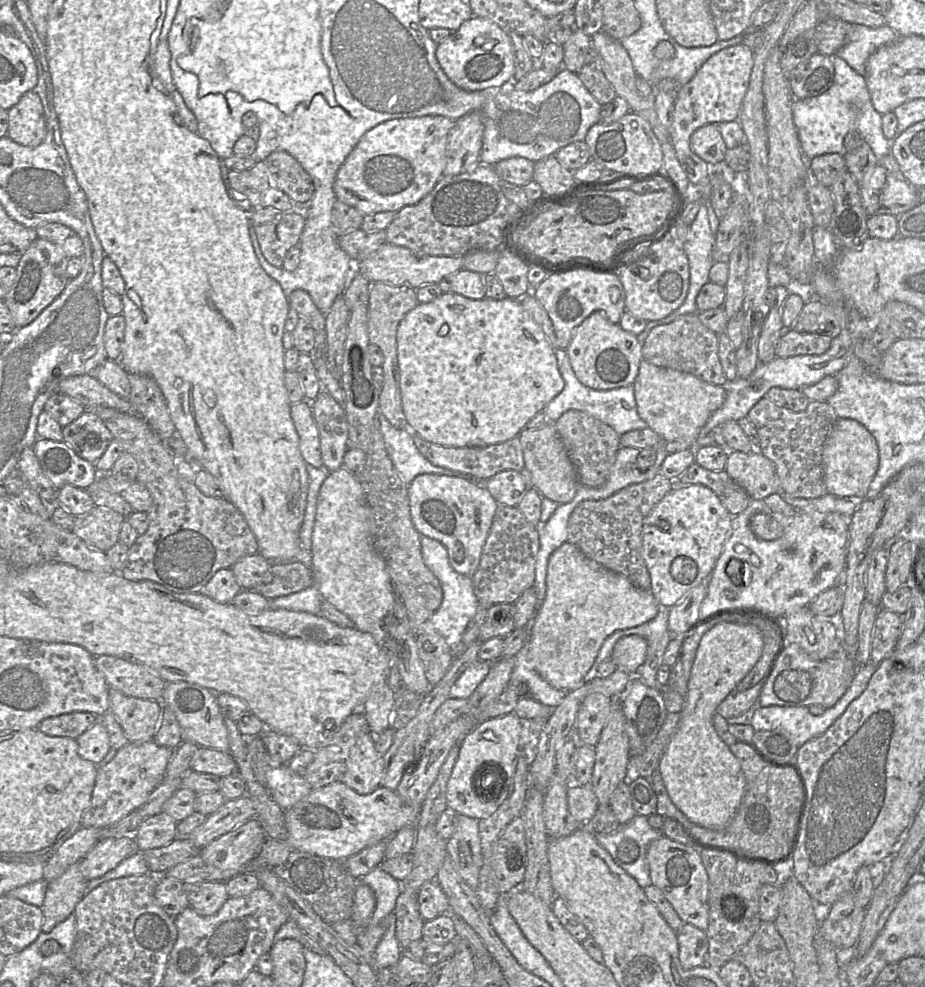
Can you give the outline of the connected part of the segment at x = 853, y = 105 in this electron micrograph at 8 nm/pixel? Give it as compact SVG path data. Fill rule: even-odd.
M830 55L834 66L832 85L822 94L805 99L795 99L793 121L796 126L802 151L809 161L816 155L839 153L844 155L844 137L850 131L856 131L868 143L876 157L881 158L891 152L891 140L882 131L882 114L875 110L863 75L854 71L848 63L837 55Z

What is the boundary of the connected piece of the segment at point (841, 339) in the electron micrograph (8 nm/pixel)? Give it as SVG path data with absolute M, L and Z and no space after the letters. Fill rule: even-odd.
M843 328L838 336L833 338L829 349L821 355L798 355L787 358L776 357L769 363L758 360L755 370L748 378L739 378L729 381L723 385L725 400L722 406L714 411L709 417L703 433L710 433L715 426L721 426L727 421L738 421L747 417L750 409L768 392L772 387L786 389L798 389L812 385L825 376L833 376L840 372L849 362L853 354L853 339L848 328Z

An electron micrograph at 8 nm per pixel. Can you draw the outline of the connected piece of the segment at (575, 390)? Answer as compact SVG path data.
M556 347L554 352L559 372L564 380L564 387L542 410L550 422L555 422L565 411L574 409L586 412L601 420L612 427L618 435L648 427L637 413L633 384L607 390L587 387L577 379L573 372L566 349Z

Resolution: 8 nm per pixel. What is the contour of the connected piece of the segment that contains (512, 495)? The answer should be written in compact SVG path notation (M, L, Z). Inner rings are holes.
M514 470L497 473L483 484L498 504L509 507L517 506L528 489L521 473Z

